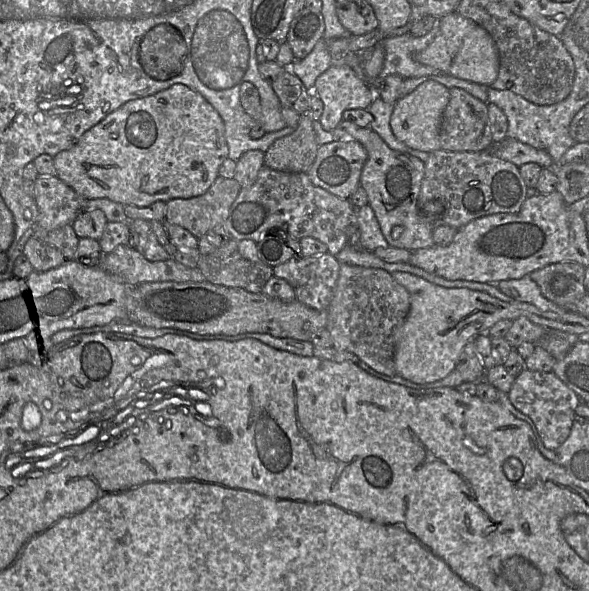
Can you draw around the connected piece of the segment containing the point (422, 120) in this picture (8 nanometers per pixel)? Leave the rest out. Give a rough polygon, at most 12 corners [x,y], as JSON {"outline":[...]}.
{"outline":[[427,80],[394,104],[390,128],[409,148],[441,149],[449,89]]}

